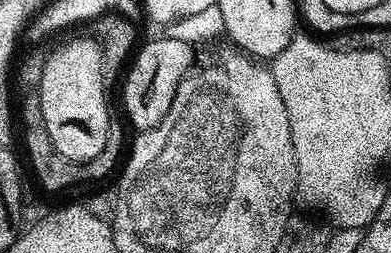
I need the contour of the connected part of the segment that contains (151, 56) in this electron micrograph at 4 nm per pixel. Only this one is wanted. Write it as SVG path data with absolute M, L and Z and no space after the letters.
M160 37L160 39L149 40L143 48L141 47L134 52L126 68L125 78L122 80L122 83L124 82L123 107L127 110L128 119L126 122L128 124L131 122L136 132L156 127L166 117L169 105L173 105L177 85L196 62L193 47L185 41Z

